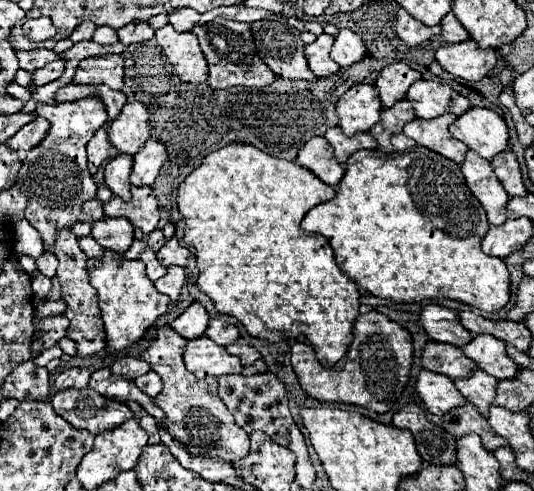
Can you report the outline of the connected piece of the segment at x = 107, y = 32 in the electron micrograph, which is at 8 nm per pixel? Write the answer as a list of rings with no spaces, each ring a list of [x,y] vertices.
[[[99,26],[93,34],[93,42],[97,42],[97,44],[117,44],[119,38],[117,38],[117,32],[111,26]]]

